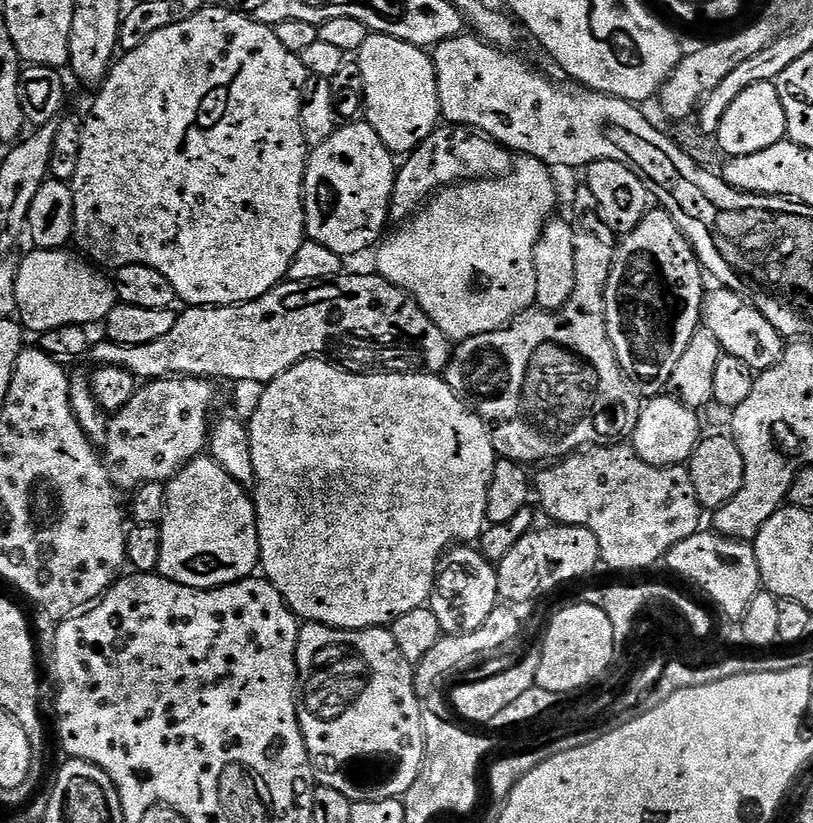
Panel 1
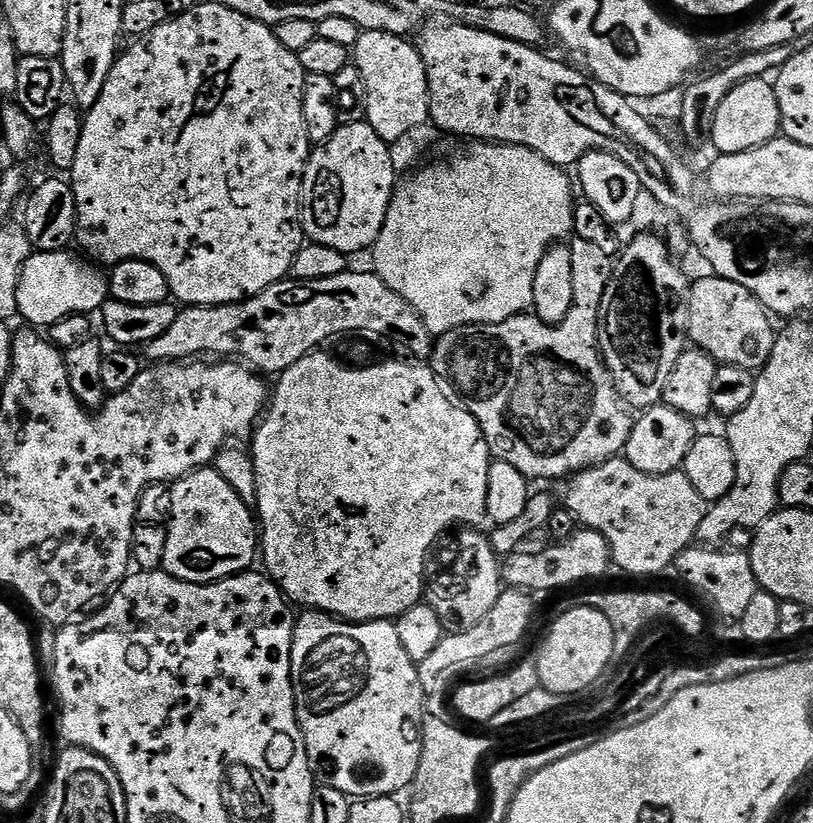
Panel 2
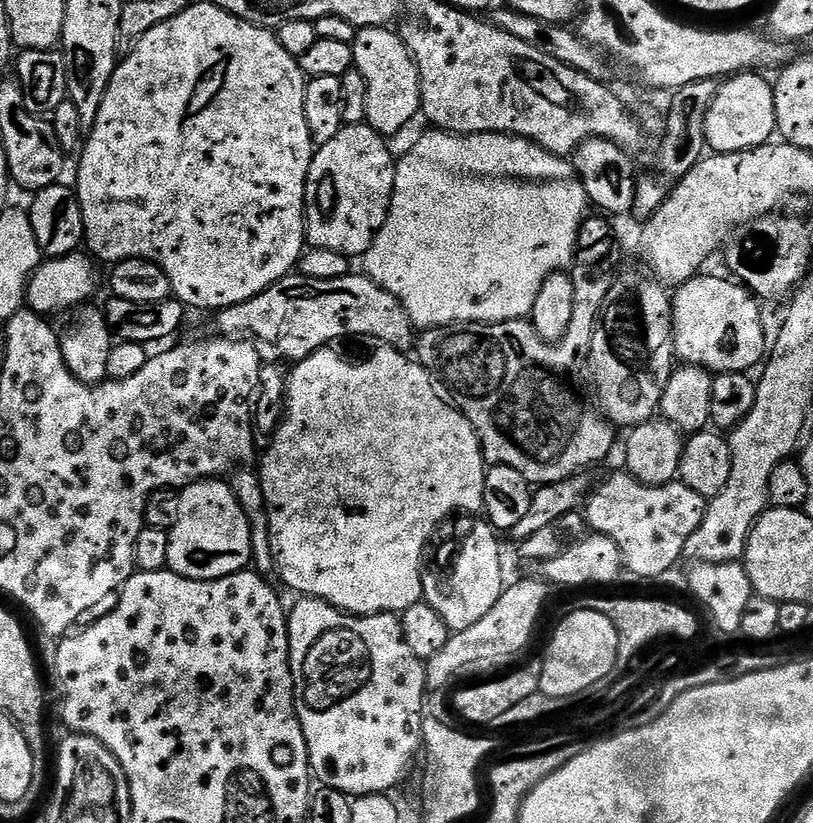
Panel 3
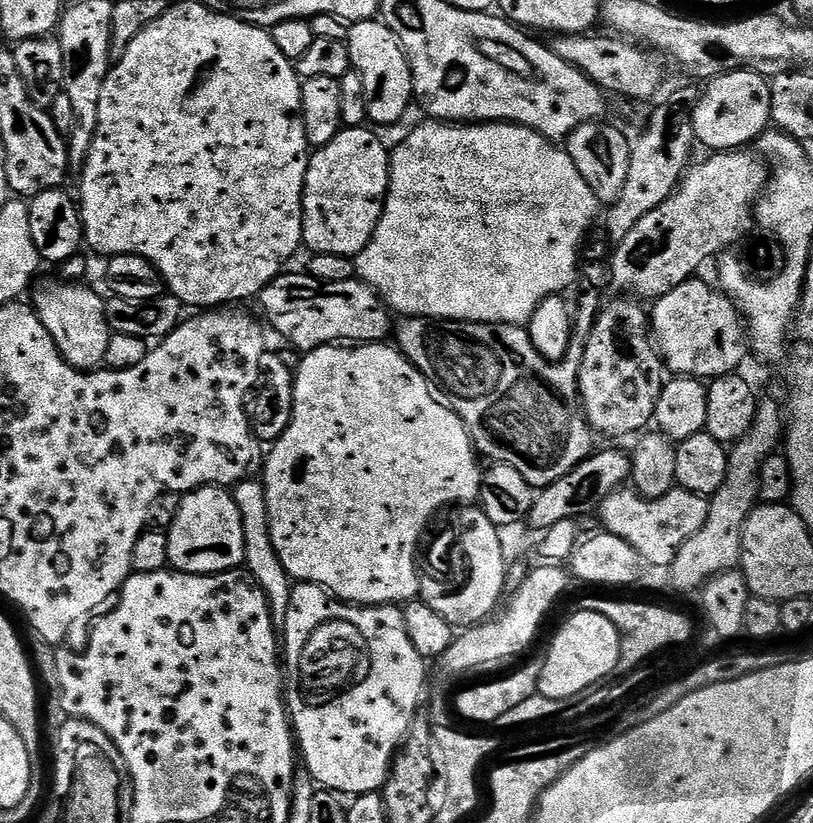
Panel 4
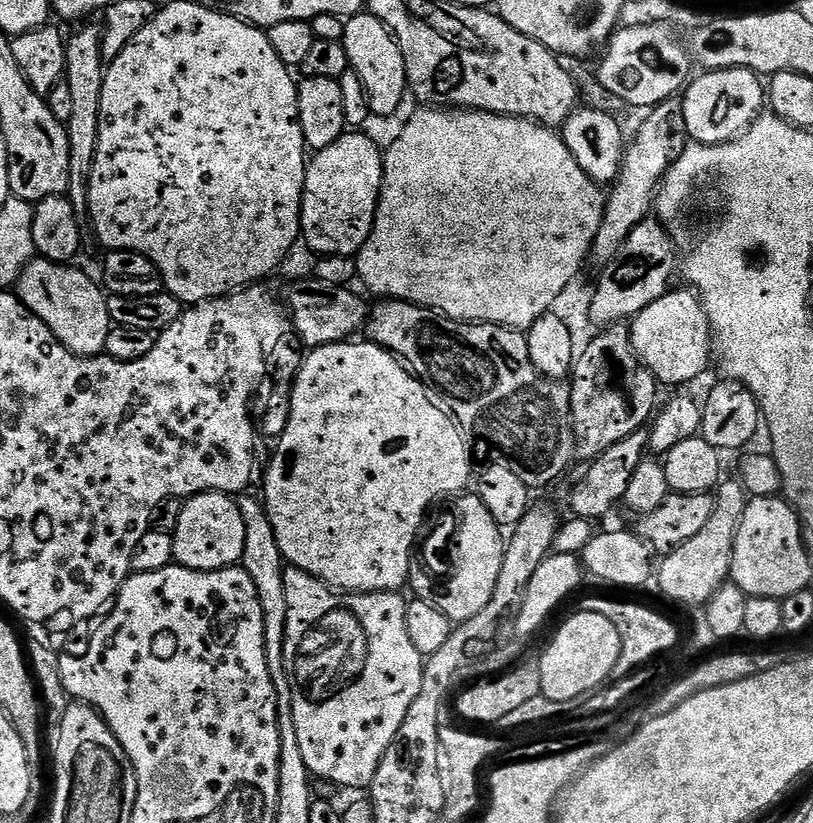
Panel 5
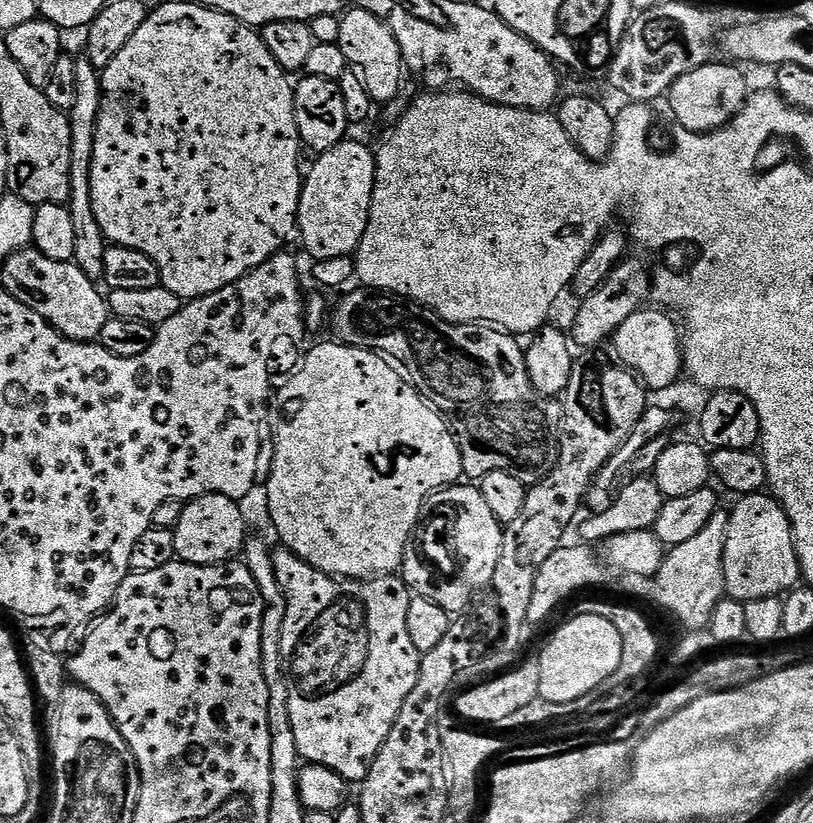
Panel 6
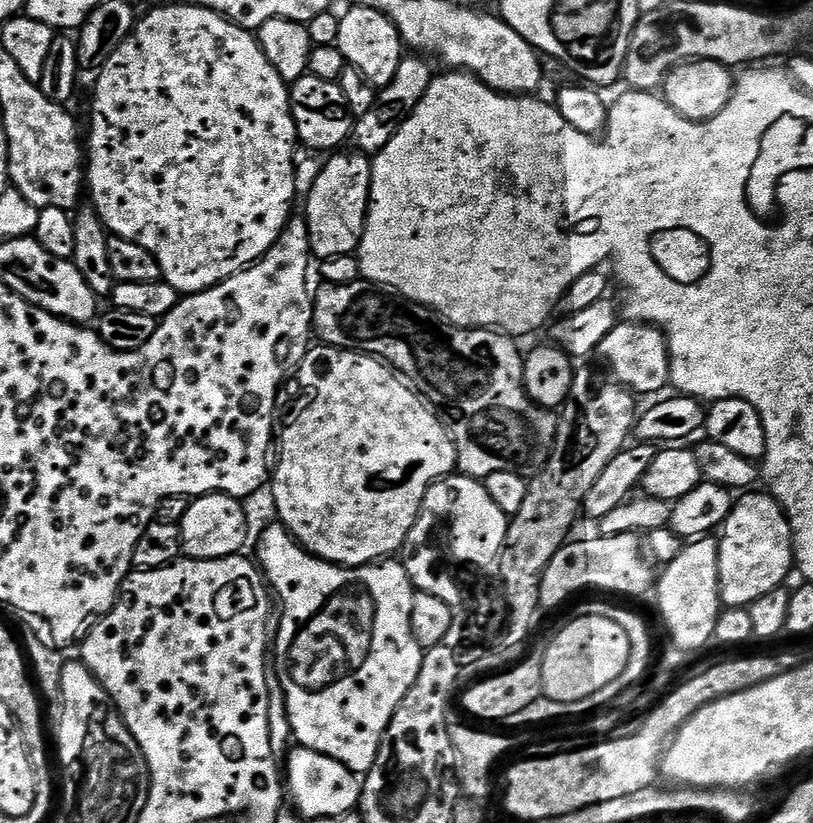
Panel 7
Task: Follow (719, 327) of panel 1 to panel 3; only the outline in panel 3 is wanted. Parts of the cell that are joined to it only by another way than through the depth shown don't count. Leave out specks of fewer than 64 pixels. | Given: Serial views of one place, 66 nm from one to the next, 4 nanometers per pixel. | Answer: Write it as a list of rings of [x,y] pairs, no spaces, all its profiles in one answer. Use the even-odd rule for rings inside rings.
[[[697,274],[679,285],[672,296],[672,341],[677,361],[707,368],[713,374],[747,373],[765,359],[770,344],[770,336],[764,333],[761,301],[735,279],[704,275]]]

